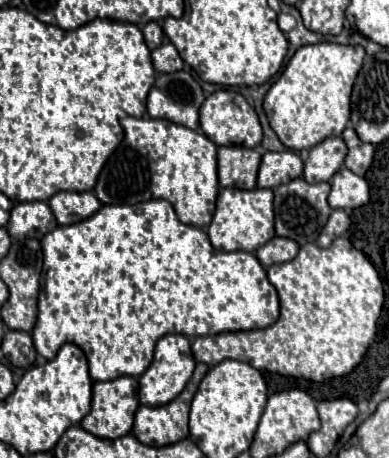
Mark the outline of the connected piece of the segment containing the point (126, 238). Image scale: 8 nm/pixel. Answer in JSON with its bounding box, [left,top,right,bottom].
[31,200,279,380]

